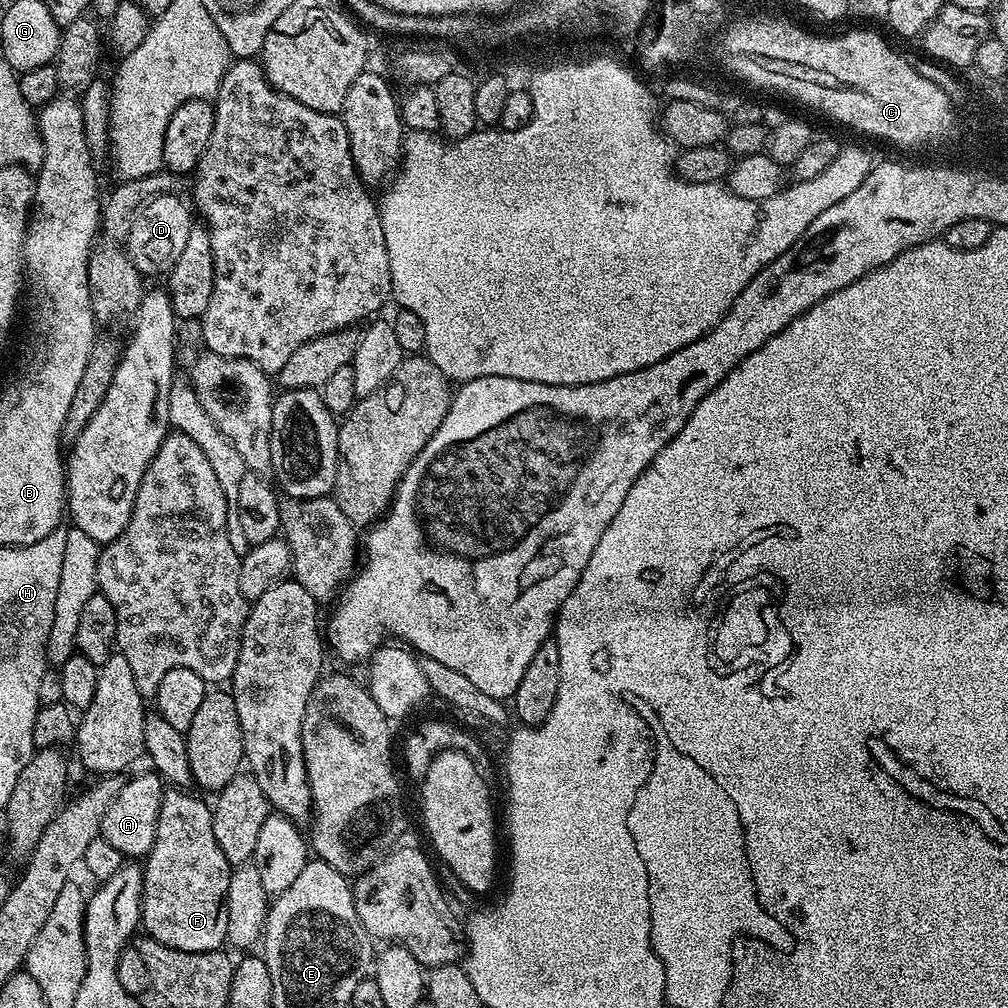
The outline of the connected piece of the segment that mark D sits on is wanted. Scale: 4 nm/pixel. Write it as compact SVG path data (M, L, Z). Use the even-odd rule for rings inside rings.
M179 195L155 196L135 214L131 229L127 231L126 251L134 266L145 277L163 277L169 273L178 260L178 256L185 249L186 240L194 225L194 216L189 205L180 201Z

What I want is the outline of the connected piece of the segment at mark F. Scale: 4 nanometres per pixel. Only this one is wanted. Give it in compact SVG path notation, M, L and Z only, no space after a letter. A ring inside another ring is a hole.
M168 790L162 798L154 846L142 864L144 897L140 899L140 919L143 931L148 931L145 933L151 939L162 942L174 950L214 952L228 939L224 899L230 886L233 865L229 864L226 854L222 854L218 838L214 838L212 808L190 793L188 790Z

